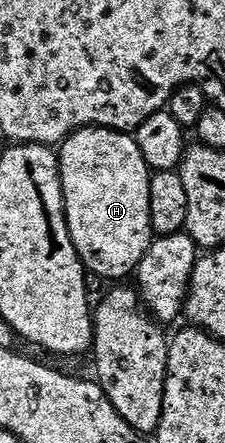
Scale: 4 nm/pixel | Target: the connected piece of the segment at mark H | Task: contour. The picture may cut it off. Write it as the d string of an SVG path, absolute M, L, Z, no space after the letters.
M99 127L80 129L59 146L58 160L66 223L85 270L112 281L108 283L131 278L154 240L150 223L152 173L135 136Z

